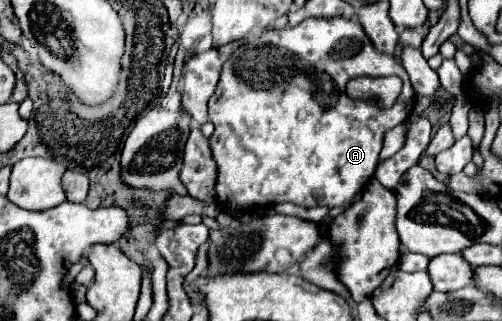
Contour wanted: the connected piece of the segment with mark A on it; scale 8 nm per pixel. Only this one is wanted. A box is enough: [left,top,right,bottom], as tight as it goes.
[210,18,414,210]

